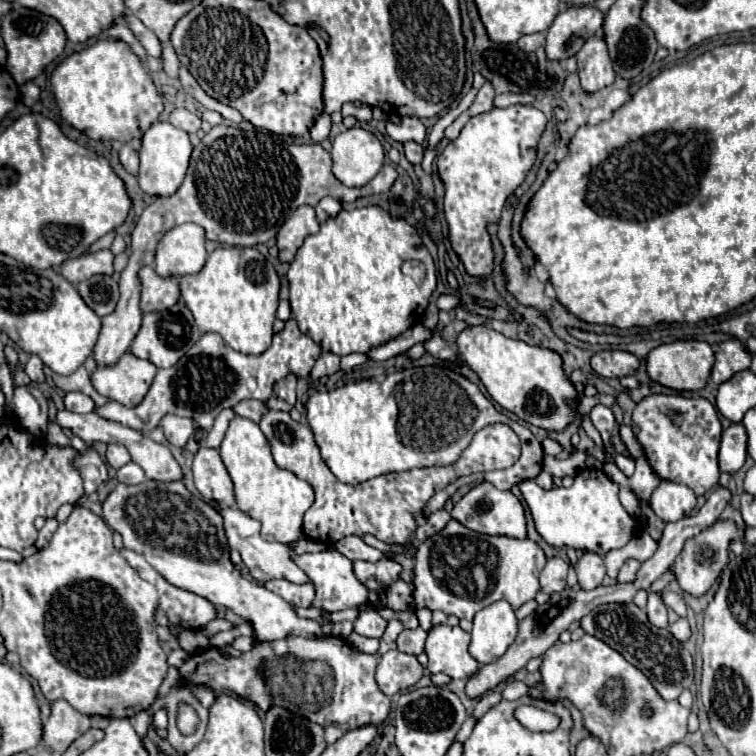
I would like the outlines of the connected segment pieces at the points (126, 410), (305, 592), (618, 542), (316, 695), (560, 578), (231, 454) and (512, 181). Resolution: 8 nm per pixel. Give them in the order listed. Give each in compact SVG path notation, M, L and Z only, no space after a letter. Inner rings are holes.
M293 317L285 321L283 331L273 335L271 347L261 355L241 355L229 345L223 343L223 339L217 333L205 333L201 339L177 361L177 365L169 369L159 369L149 393L145 399L135 407L125 407L117 401L109 401L107 405L95 409L101 417L117 421L121 425L127 425L135 431L151 431L159 425L159 421L167 415L181 415L193 419L203 431L211 431L215 417L225 407L233 407L243 399L259 399L269 401L273 385L287 377L289 373L307 377L311 367L321 355L321 347L307 335L303 335L297 329L297 323Z
M271 579L265 583L265 587L273 589L273 593L281 595L287 603L297 605L297 607L309 607L315 599L315 589L311 583L297 585L297 583L285 581L285 579Z
M583 469L577 473L575 477L575 483L565 489L565 487L553 487L551 491L543 491L533 479L527 479L519 485L521 493L523 493L523 499L525 503L529 505L531 509L531 515L533 515L533 521L535 521L535 527L537 527L537 533L553 547L563 547L563 545L569 545L573 549L581 549L581 551L593 551L601 557L605 557L611 549L619 549L623 545L627 545L631 541L631 537L635 537L639 531L641 531L641 523L629 515L617 493L619 493L619 485L605 475L603 469Z
M287 637L285 641L273 641L273 643L257 643L251 653L245 655L247 665L235 657L225 657L219 653L219 649L209 649L203 653L191 655L185 665L179 669L181 675L181 687L173 687L167 697L159 697L147 713L153 715L159 707L165 707L169 711L169 743L181 751L191 751L205 733L207 727L207 709L203 709L195 697L191 695L191 689L195 685L205 685L213 691L231 691L239 697L247 697L253 701L259 709L267 711L271 705L289 705L285 709L307 717L313 723L319 725L339 725L343 731L359 729L363 725L381 725L391 711L391 699L381 693L381 689L375 683L375 667L377 657L367 655L361 651L355 651L345 639L339 637L319 637L319 639L303 639L303 637ZM315 661L323 663L323 669L307 669L307 665ZM187 703L191 705L199 715L199 725L193 735L183 735L175 725L175 705Z
M551 557L545 565L545 569L541 571L541 589L545 593L557 593L561 589L567 587L567 571L569 571L569 563L561 557Z
M235 417L229 423L229 429L225 433L225 439L219 447L219 455L233 479L235 485L235 501L237 501L237 509L247 513L249 517L257 519L263 527L261 527L261 537L265 541L279 541L279 543L293 543L297 539L303 537L303 515L305 511L313 505L315 497L313 497L313 489L307 481L301 481L297 475L293 475L287 469L279 469L273 461L271 455L271 445L267 441L267 437L261 433L259 425L253 423L251 419L245 417Z
M511 105L507 109L491 109L487 113L475 115L469 119L469 123L463 127L461 135L451 141L443 153L437 159L437 171L439 177L445 185L445 199L443 199L443 209L445 209L445 219L449 223L449 235L451 235L451 245L459 259L465 263L467 273L471 275L489 275L493 269L493 251L491 251L491 241L485 231L485 225L497 223L501 217L501 209L507 201L507 197L523 183L525 173L533 167L535 163L535 147L537 141L547 125L545 115L535 109L533 105Z

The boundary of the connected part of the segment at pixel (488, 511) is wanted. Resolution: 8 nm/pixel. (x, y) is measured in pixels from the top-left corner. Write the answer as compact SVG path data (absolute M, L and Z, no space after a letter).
M487 481L475 485L459 503L455 503L455 507L451 511L451 517L457 519L461 525L469 527L471 531L477 531L477 533L505 535L505 537L515 537L515 539L525 539L527 537L525 511L523 511L521 501L511 491L501 491Z

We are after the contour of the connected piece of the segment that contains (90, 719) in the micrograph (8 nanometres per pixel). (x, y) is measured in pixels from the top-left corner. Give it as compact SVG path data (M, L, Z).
M67 701L51 703L51 717L43 725L43 741L55 753L65 753L65 749L89 729L107 729L107 717L85 715L73 709Z

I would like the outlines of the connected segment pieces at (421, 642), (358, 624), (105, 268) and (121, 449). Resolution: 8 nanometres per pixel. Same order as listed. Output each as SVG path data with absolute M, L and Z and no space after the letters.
M421 627L417 629L405 629L401 631L401 635L397 637L397 649L403 653L411 653L411 655L419 655L425 649L425 637L427 631L423 631Z
M367 609L367 611L359 613L359 617L355 619L353 631L359 635L365 635L365 637L381 639L385 633L385 627L387 627L387 619L383 619L377 609Z
M109 249L97 251L93 255L83 255L77 259L69 259L61 265L61 275L77 285L93 275L113 275L113 253Z
M111 443L109 447L107 447L107 463L111 465L111 467L115 467L115 469L119 469L119 467L123 467L125 463L129 463L131 461L131 455L129 455L129 451L125 449L125 445L117 445L117 443Z

